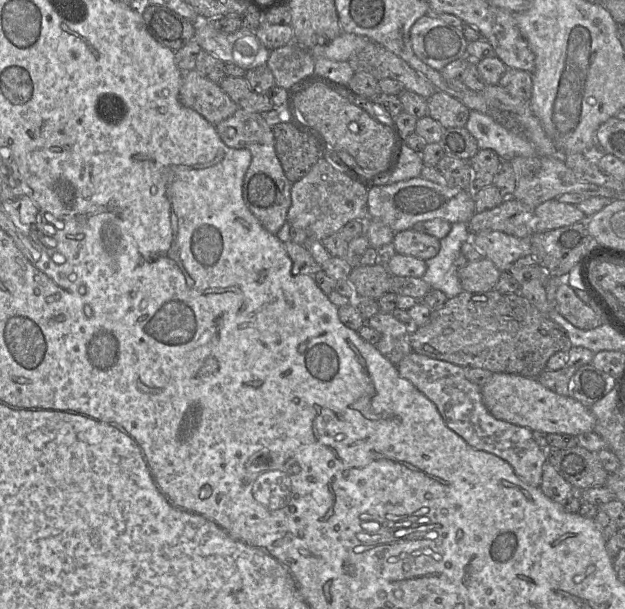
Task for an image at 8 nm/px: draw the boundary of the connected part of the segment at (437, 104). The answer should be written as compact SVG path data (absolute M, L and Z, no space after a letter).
M436 91L427 98L428 116L439 122L445 129L464 127L470 110L458 99Z

